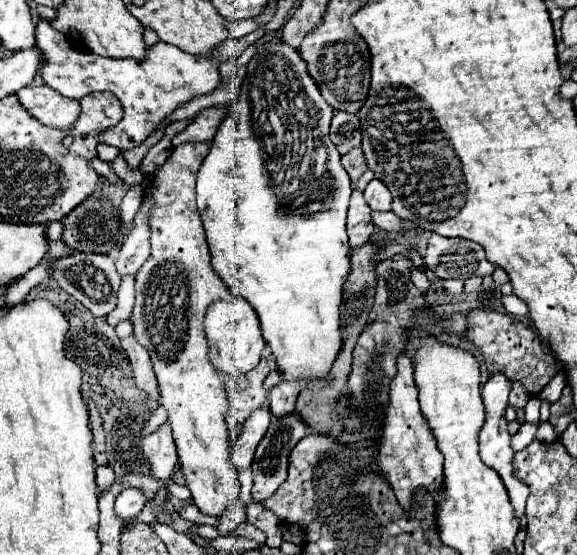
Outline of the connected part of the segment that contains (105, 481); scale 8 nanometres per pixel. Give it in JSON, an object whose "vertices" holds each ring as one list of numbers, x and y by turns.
{"vertices":[[99,466,99,468,97,468,97,488,99,488,101,492,107,492,107,490,113,486,113,482,115,482,113,470,111,470,109,466]]}

